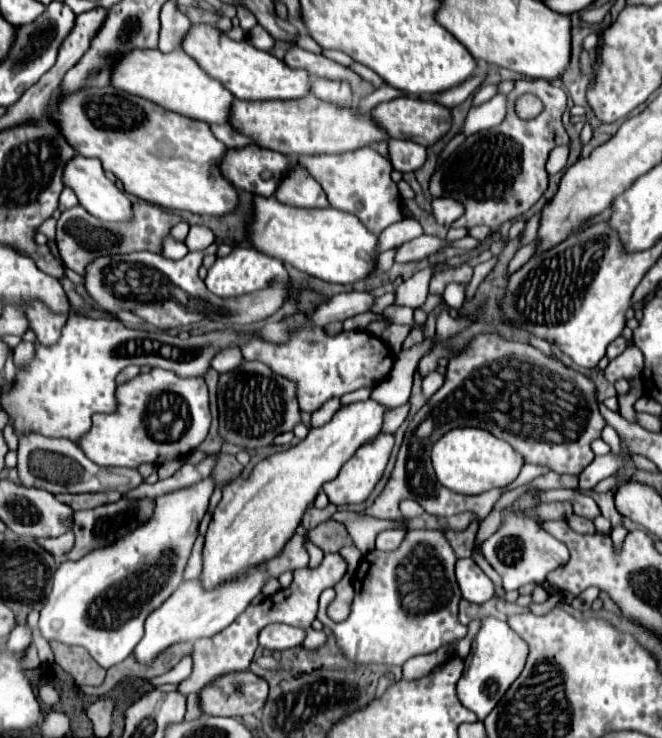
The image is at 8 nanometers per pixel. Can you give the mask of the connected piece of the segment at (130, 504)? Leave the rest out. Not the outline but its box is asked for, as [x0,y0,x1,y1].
[66,496,156,560]

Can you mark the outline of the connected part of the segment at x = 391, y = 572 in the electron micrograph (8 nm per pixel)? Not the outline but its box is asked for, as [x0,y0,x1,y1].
[318,530,468,666]

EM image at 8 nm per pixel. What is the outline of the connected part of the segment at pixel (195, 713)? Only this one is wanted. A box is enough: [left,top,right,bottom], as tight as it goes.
[184,694,204,720]

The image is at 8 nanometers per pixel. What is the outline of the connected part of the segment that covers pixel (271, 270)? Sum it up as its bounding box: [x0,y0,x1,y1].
[204,248,290,298]

